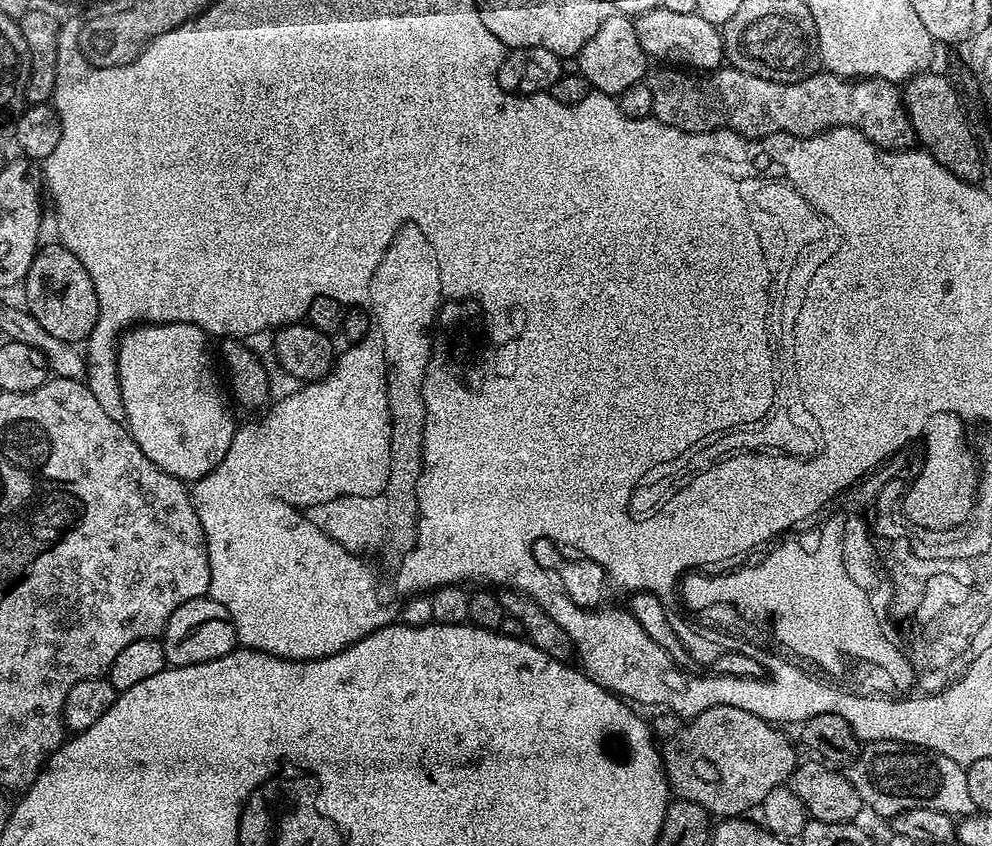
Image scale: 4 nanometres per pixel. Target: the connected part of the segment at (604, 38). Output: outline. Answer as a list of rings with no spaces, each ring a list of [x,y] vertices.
[[[623,14],[605,15],[594,38],[580,51],[579,59],[580,75],[586,78],[589,89],[613,98],[619,97],[622,90],[641,83],[650,68],[650,57],[638,42],[635,23]]]

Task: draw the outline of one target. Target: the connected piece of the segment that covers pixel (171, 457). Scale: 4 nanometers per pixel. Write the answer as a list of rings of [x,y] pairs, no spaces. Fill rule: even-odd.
[[[144,324],[143,326],[129,328],[120,337],[116,350],[116,369],[122,386],[122,406],[126,406],[126,427],[128,431],[131,432],[136,445],[142,450],[142,454],[146,454],[146,458],[150,458],[150,462],[154,462],[154,466],[158,466],[166,474],[185,482],[200,480],[203,476],[216,469],[218,462],[222,462],[222,458],[226,458],[226,450],[230,450],[230,442],[234,438],[238,427],[238,421],[232,417],[233,405],[231,403],[228,405],[224,401],[226,388],[222,383],[221,373],[220,376],[216,373],[216,364],[212,361],[212,352],[208,349],[208,343],[210,343],[208,333],[203,332],[193,324]]]

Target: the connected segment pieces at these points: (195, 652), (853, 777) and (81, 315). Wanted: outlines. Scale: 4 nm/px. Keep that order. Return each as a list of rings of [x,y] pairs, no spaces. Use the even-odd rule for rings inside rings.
[[[200,596],[197,600],[178,606],[178,610],[170,614],[170,622],[162,633],[162,643],[165,661],[173,668],[181,668],[222,658],[234,651],[238,641],[230,610],[226,610],[222,602]]]
[[[870,740],[857,751],[855,760],[847,765],[846,775],[854,790],[858,790],[860,803],[865,809],[891,818],[902,810],[942,810],[947,816],[963,818],[976,812],[970,802],[970,790],[966,786],[965,765],[954,762],[928,748],[914,748],[897,740]]]
[[[47,244],[37,249],[30,270],[24,275],[22,289],[25,307],[42,328],[58,340],[73,345],[83,343],[93,332],[98,320],[98,296],[93,279],[82,262],[64,244]]]

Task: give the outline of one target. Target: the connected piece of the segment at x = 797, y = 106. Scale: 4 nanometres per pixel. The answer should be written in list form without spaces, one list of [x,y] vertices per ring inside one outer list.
[[[656,66],[647,73],[646,83],[650,94],[654,94],[652,116],[666,126],[674,126],[687,132],[713,132],[725,128],[750,140],[761,140],[764,136],[779,132],[813,136],[819,132],[829,132],[832,128],[857,128],[878,147],[901,150],[913,147],[916,140],[908,112],[904,108],[901,89],[886,80],[844,79],[829,74],[817,74],[805,76],[798,82],[783,84],[746,74],[731,66],[721,66],[711,72],[685,70],[679,66]]]

